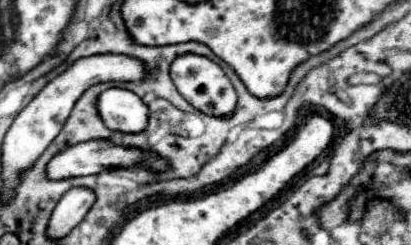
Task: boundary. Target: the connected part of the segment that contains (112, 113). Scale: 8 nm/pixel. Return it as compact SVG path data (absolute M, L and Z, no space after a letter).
M108 89L98 97L98 113L108 129L142 133L150 121L148 105L128 89Z

